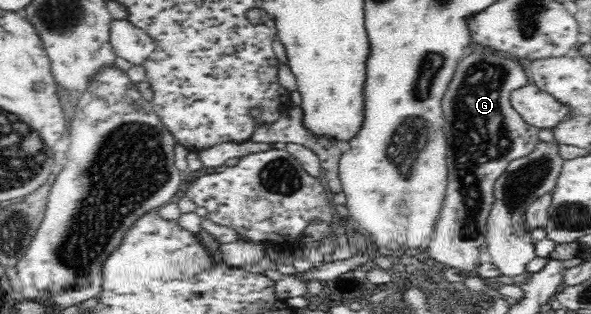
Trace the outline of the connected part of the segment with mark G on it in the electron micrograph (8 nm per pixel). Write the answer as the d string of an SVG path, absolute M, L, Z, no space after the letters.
M476 49L474 52L476 54L458 62L454 78L442 99L441 106L445 116L443 133L447 140L447 192L430 246L425 249L428 251L429 260L435 261L436 265L468 272L476 270L476 266L480 264L480 246L486 243L486 219L492 208L496 179L506 170L511 160L528 154L539 139L539 130L526 124L509 101L512 90L531 83L524 68L516 66L512 60L506 60L491 50Z

